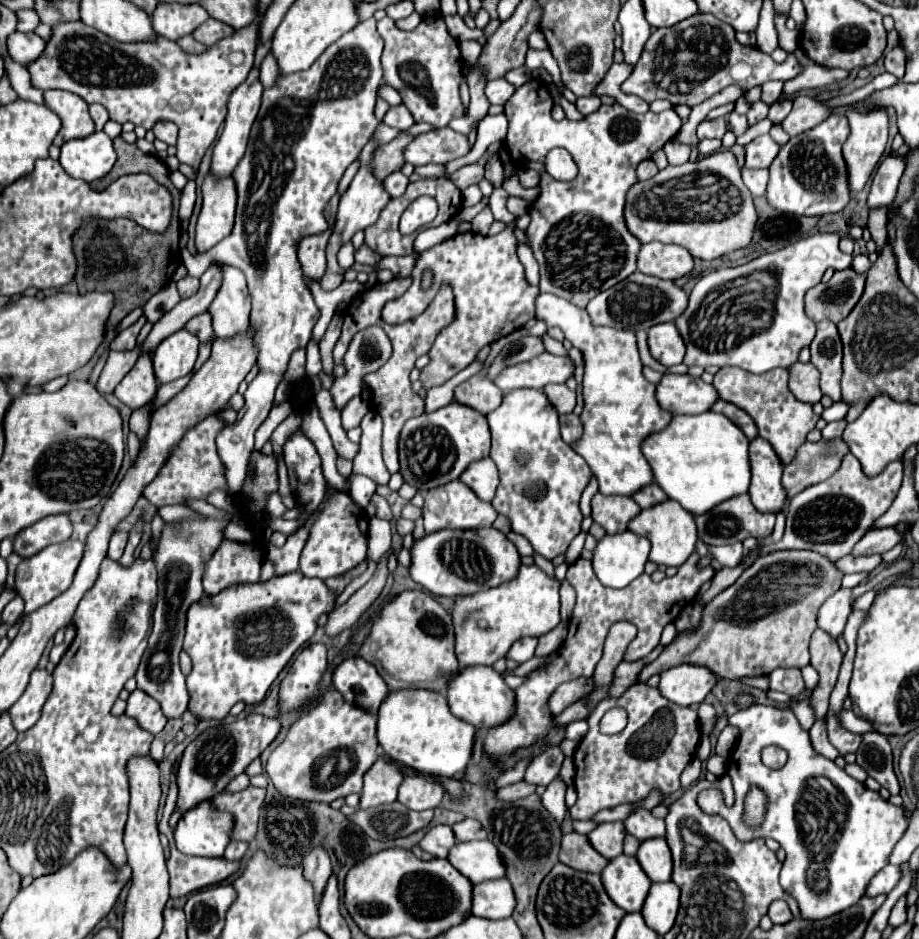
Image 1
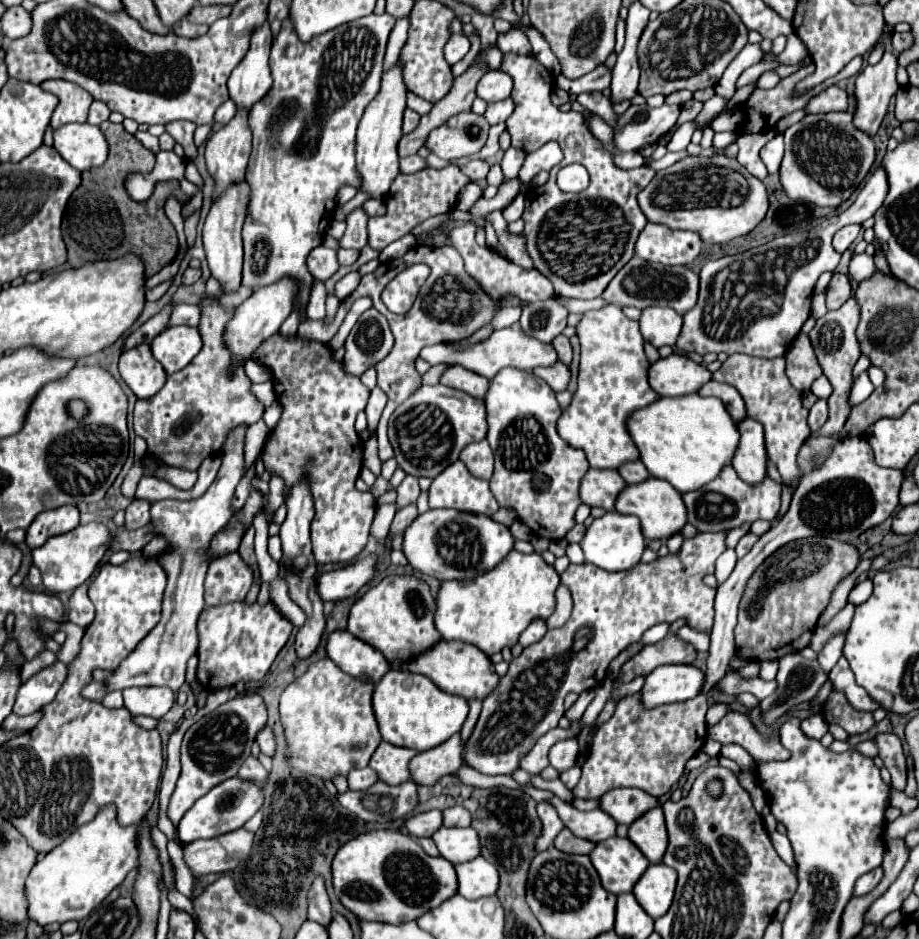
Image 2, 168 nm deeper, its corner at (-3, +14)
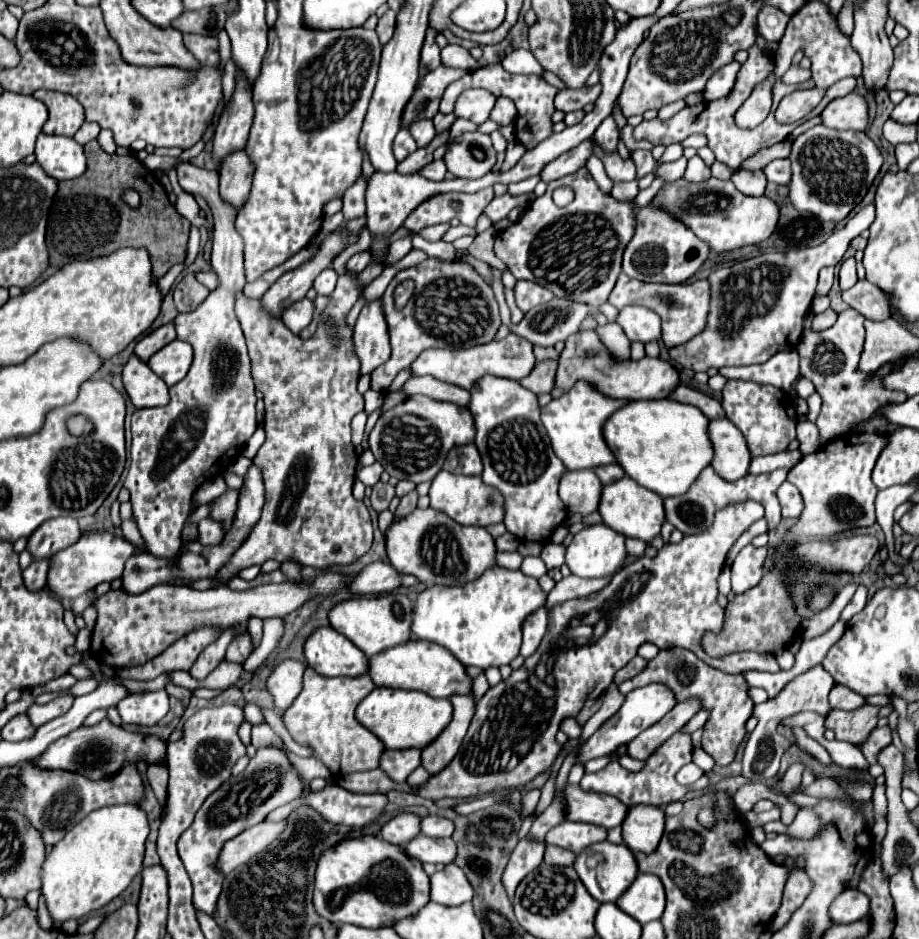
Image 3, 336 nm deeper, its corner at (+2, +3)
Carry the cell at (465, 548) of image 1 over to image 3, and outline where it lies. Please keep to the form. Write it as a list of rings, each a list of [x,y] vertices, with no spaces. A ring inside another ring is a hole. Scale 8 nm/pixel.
[[[430,507],[414,509],[406,517],[394,519],[392,525],[388,527],[388,531],[384,533],[384,537],[386,537],[386,553],[388,553],[388,559],[394,565],[394,569],[404,575],[414,575],[426,585],[434,585],[434,583],[436,585],[462,585],[464,581],[474,581],[474,577],[480,577],[480,573],[484,573],[484,569],[490,569],[494,565],[494,557],[496,557],[494,539],[484,527],[458,525],[446,513],[434,511]]]

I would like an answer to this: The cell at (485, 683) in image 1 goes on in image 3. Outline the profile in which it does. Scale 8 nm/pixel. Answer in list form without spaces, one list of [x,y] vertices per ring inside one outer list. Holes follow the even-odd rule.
[[[408,639],[404,645],[396,645],[396,649],[386,649],[384,653],[376,653],[368,659],[368,675],[376,687],[392,687],[392,689],[416,689],[424,691],[430,697],[452,697],[456,693],[470,693],[472,679],[466,675],[464,665],[448,653],[448,649],[440,649],[440,645],[432,645],[430,641]]]

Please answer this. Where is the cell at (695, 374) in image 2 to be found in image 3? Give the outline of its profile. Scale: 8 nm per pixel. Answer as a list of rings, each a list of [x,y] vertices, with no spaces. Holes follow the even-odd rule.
[[[594,329],[590,331],[578,331],[572,337],[566,339],[566,347],[560,353],[558,359],[558,371],[556,381],[552,389],[552,397],[560,397],[562,393],[570,391],[576,381],[590,383],[598,393],[610,397],[610,399],[624,399],[624,401],[636,401],[636,399],[658,399],[668,397],[672,389],[680,383],[678,371],[658,357],[642,357],[640,361],[624,359],[618,361],[602,343],[598,333]]]

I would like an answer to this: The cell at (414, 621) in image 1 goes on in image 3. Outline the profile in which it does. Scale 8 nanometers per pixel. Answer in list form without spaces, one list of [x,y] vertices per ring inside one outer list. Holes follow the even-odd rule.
[[[390,593],[378,597],[352,597],[336,603],[328,613],[330,627],[338,633],[346,635],[366,657],[372,657],[384,649],[396,647],[410,639],[410,623],[412,623],[412,603],[406,595]]]

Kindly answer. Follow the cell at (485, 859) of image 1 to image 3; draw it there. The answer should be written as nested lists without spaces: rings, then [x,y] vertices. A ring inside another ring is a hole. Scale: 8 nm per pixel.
[[[416,835],[406,845],[406,855],[418,859],[420,863],[452,863],[456,857],[456,845],[452,839],[434,839],[426,835]]]

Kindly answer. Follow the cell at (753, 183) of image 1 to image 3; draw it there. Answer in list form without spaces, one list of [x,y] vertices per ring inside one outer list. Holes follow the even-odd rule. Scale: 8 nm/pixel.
[[[736,171],[730,181],[740,193],[750,197],[760,197],[766,189],[766,175],[762,171]]]

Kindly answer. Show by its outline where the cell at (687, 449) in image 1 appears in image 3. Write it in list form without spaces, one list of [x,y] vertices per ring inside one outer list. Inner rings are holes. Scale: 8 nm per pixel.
[[[640,399],[626,403],[608,417],[602,435],[624,473],[660,497],[686,493],[700,471],[712,461],[708,419],[700,409],[672,399]]]

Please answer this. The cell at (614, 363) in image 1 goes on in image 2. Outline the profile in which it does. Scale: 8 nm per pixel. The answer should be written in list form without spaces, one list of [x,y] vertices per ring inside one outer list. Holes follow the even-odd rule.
[[[615,304],[585,312],[577,324],[577,336],[581,342],[579,386],[571,406],[557,422],[557,430],[569,446],[585,450],[591,468],[617,470],[627,462],[639,460],[639,448],[631,440],[627,418],[661,398],[649,386],[647,372],[651,362],[643,350],[645,340],[639,332],[639,322],[629,320]]]

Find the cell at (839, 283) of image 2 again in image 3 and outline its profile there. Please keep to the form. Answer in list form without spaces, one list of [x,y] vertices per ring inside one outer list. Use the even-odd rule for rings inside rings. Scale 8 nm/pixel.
[[[826,309],[824,313],[820,313],[820,315],[814,315],[814,319],[812,319],[812,327],[810,327],[810,331],[822,331],[822,329],[830,329],[834,323],[836,323],[836,311],[832,311],[832,309]]]

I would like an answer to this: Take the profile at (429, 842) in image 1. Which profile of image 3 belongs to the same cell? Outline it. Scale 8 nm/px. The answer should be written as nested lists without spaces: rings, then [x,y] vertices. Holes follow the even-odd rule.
[[[400,813],[394,819],[390,819],[382,829],[380,829],[380,837],[392,845],[398,847],[406,847],[406,843],[410,839],[414,839],[420,833],[420,817],[414,813]]]

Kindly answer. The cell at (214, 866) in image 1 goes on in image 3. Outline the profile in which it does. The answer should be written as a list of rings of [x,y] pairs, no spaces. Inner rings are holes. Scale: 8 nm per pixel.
[[[286,819],[284,821],[262,821],[250,829],[246,829],[244,833],[240,833],[238,837],[230,839],[222,853],[220,853],[220,861],[218,861],[218,869],[226,875],[232,869],[236,869],[238,865],[250,861],[254,855],[258,855],[260,851],[264,851],[268,845],[272,845],[286,829]]]

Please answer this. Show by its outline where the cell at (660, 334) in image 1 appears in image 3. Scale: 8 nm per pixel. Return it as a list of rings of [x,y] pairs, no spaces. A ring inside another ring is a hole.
[[[628,305],[620,309],[616,323],[624,329],[630,341],[656,341],[660,339],[660,317],[646,307]]]

